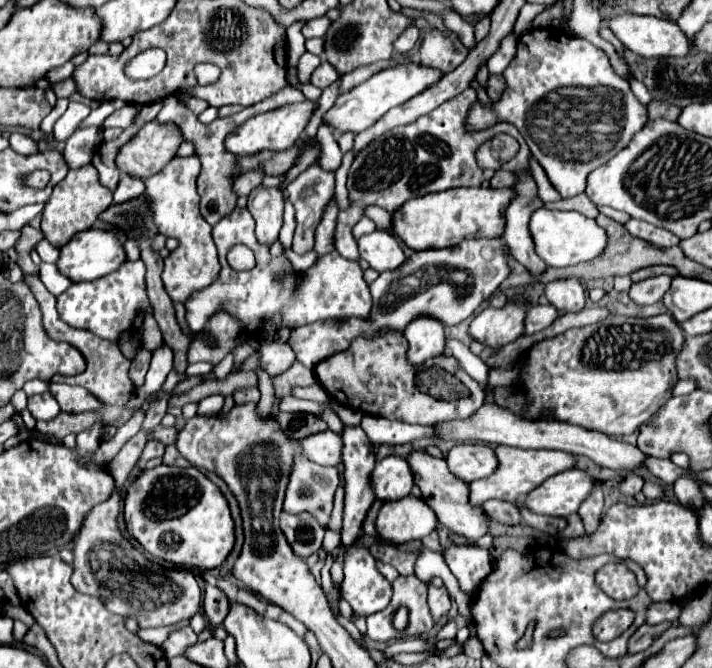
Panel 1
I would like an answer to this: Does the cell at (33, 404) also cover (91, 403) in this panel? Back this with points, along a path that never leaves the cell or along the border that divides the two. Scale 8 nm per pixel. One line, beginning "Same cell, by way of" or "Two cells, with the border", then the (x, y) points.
Two cells, with the border (48, 392), (58, 401), (61, 408), (61, 412)

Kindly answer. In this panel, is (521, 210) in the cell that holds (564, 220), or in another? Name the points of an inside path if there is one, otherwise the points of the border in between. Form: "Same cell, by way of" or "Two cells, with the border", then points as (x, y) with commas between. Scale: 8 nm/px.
Two cells, with the border (544, 205), (536, 209), (531, 216), (529, 232), (533, 239), (535, 252), (541, 257), (541, 260), (544, 260), (547, 266)

